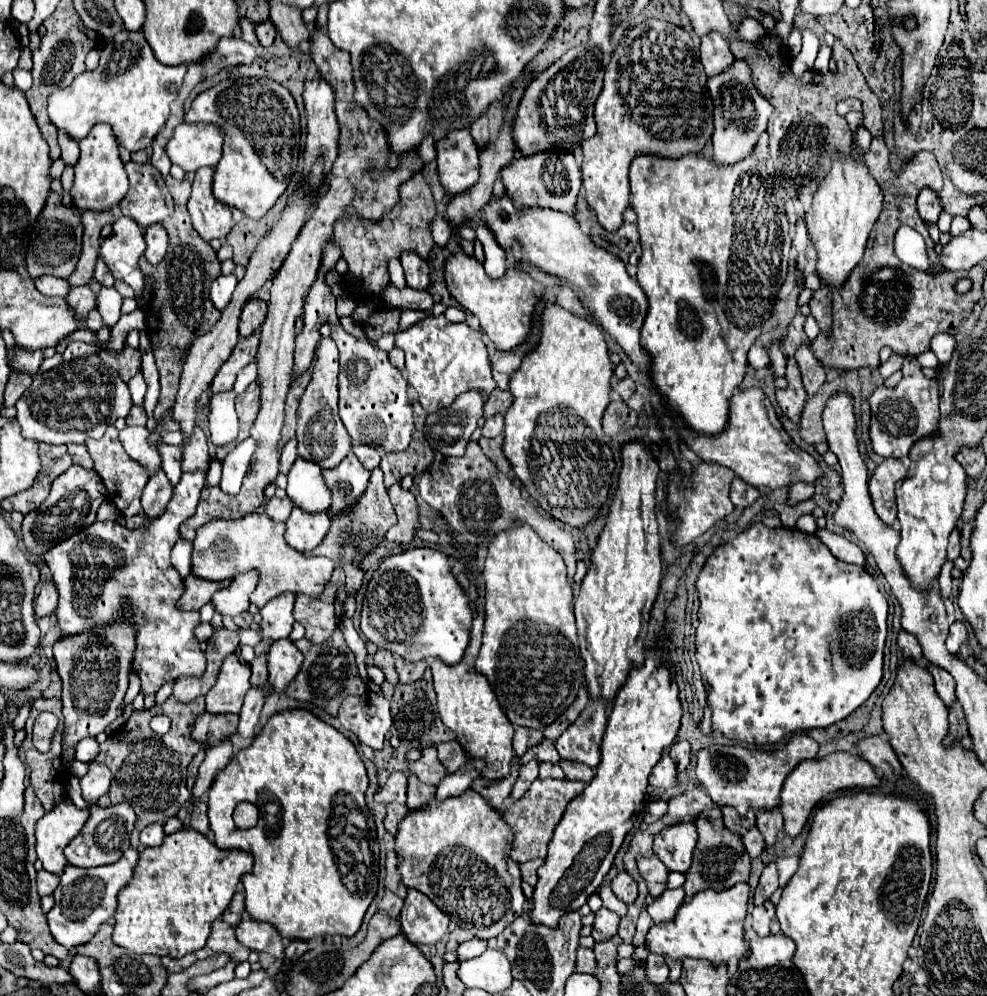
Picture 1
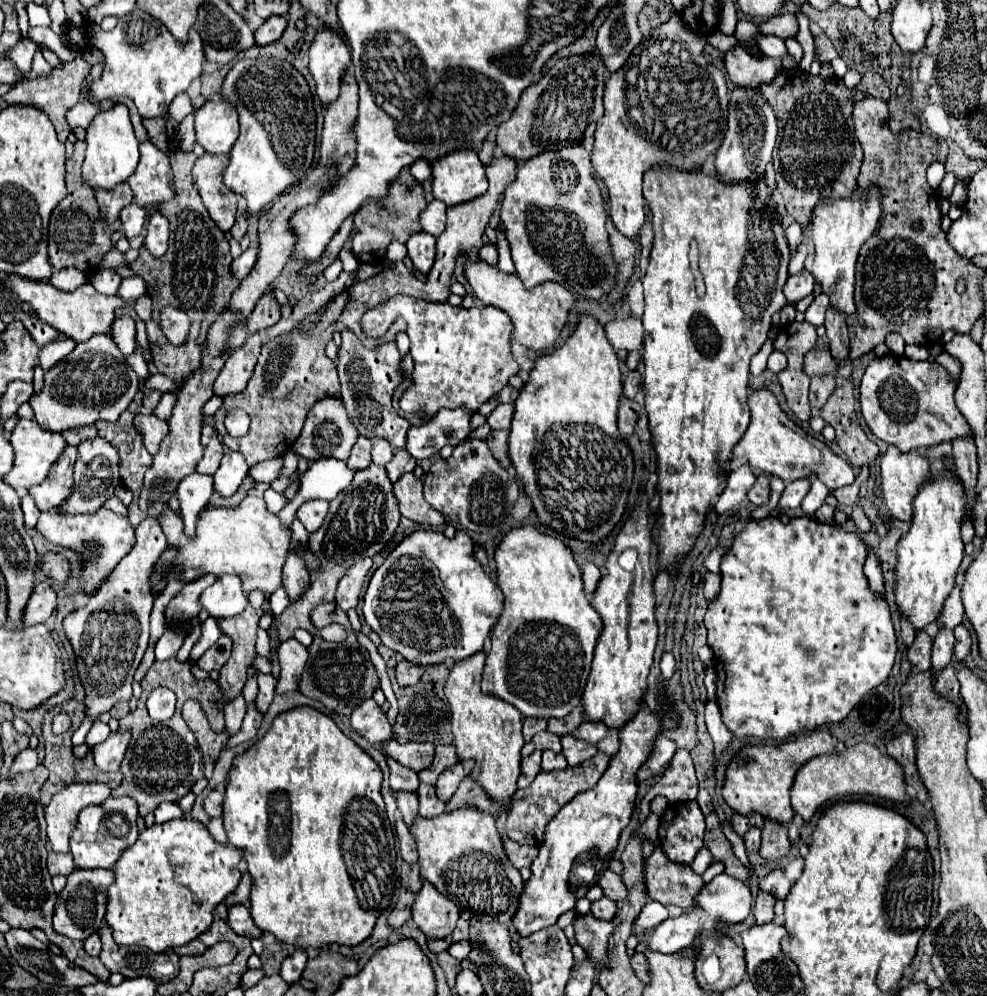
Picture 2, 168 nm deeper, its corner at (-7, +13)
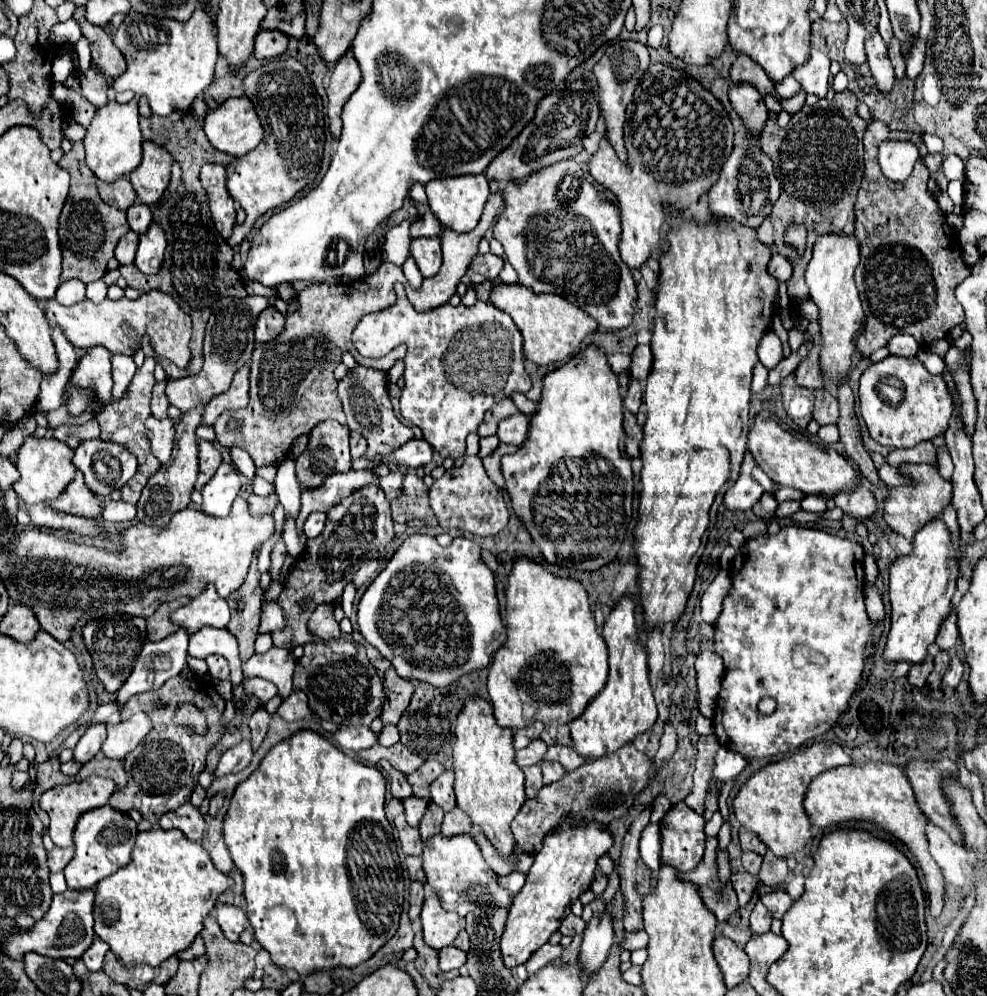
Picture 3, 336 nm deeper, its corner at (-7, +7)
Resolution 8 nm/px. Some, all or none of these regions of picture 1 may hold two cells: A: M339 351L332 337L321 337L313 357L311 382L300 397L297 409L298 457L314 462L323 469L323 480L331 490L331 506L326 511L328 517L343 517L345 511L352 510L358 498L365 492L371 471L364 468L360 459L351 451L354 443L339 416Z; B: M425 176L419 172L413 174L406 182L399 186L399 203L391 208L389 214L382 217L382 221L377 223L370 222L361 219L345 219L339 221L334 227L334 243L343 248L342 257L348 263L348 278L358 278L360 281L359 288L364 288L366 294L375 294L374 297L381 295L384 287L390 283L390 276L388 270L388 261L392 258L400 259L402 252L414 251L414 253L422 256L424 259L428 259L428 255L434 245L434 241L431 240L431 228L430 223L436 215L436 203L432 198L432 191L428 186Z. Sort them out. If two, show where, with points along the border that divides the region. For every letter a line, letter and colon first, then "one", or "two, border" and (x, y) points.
A: two, border (351, 451), (338, 465), (323, 470)
B: one

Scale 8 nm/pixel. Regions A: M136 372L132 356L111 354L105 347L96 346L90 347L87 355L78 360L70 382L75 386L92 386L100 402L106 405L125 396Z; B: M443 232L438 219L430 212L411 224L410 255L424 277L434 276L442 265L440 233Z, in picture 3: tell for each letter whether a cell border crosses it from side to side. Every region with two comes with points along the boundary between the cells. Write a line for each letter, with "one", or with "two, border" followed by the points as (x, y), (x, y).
A: two, border (112, 354), (109, 357), (112, 378), (112, 387), (109, 395), (112, 401)
B: two, border (439, 236), (417, 237), (410, 240)

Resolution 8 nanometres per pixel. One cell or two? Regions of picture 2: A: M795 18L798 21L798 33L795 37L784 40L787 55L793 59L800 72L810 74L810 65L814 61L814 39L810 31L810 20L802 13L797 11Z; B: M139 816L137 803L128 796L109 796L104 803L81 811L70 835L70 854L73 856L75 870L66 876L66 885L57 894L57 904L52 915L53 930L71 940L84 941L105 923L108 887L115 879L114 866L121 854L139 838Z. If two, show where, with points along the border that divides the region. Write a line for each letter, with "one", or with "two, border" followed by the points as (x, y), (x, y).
A: two, border (795, 37), (802, 48), (799, 66)
B: two, border (75, 868), (94, 868), (113, 868)

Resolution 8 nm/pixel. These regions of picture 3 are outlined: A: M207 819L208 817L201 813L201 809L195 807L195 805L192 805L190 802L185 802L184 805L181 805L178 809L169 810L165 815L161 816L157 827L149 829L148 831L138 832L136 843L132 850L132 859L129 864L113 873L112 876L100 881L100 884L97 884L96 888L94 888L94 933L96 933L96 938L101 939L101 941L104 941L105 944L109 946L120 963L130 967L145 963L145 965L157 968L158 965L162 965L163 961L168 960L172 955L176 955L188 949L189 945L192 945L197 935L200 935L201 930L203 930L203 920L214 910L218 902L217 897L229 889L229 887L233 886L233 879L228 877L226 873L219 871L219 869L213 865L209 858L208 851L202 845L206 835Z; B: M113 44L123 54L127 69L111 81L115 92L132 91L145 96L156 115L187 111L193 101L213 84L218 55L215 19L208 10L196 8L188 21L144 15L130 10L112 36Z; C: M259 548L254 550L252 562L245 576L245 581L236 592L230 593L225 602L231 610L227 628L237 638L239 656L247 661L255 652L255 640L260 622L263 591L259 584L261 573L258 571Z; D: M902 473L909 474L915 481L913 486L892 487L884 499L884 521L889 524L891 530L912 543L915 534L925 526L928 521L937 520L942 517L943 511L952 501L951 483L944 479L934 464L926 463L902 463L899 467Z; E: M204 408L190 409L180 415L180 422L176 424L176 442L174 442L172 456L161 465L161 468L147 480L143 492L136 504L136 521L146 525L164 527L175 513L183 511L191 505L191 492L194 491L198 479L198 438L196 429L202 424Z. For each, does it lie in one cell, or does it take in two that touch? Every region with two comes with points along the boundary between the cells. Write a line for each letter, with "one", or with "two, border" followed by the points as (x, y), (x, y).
A: two, border (158, 826), (165, 830), (178, 828), (189, 839), (202, 842)
B: one
C: one
D: one
E: one

